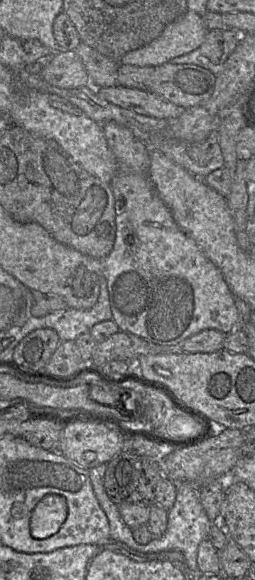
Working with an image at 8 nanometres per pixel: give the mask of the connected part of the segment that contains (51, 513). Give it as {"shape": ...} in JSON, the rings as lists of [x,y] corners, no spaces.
{"shape":[[[45,495],[31,513],[31,536],[35,539],[45,539],[56,534],[65,522],[67,514],[67,502],[63,496]]]}

